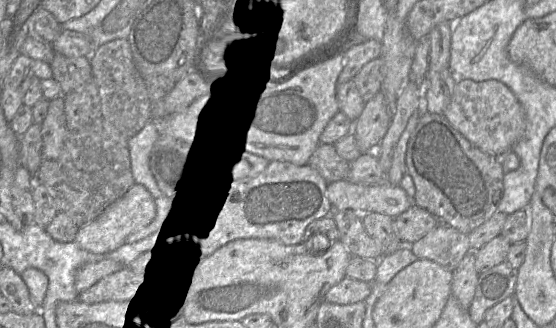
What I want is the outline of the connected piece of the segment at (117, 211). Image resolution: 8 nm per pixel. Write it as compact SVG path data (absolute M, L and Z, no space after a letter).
M135 183L122 197L111 204L98 218L81 227L75 241L95 254L105 254L126 244L128 236L151 223L157 214L157 202L141 184Z

